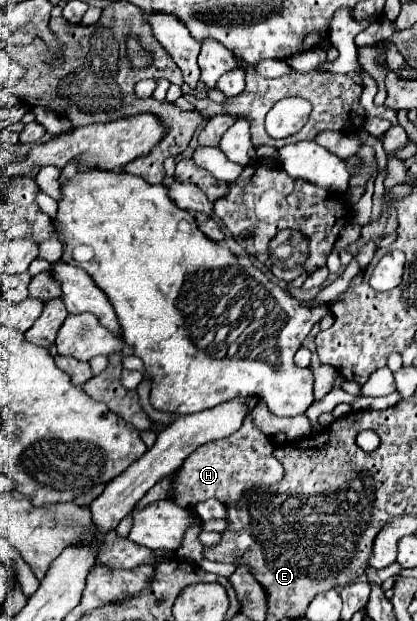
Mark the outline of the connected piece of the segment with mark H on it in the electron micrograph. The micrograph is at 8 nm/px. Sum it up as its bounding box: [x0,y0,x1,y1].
[174,413,284,509]

